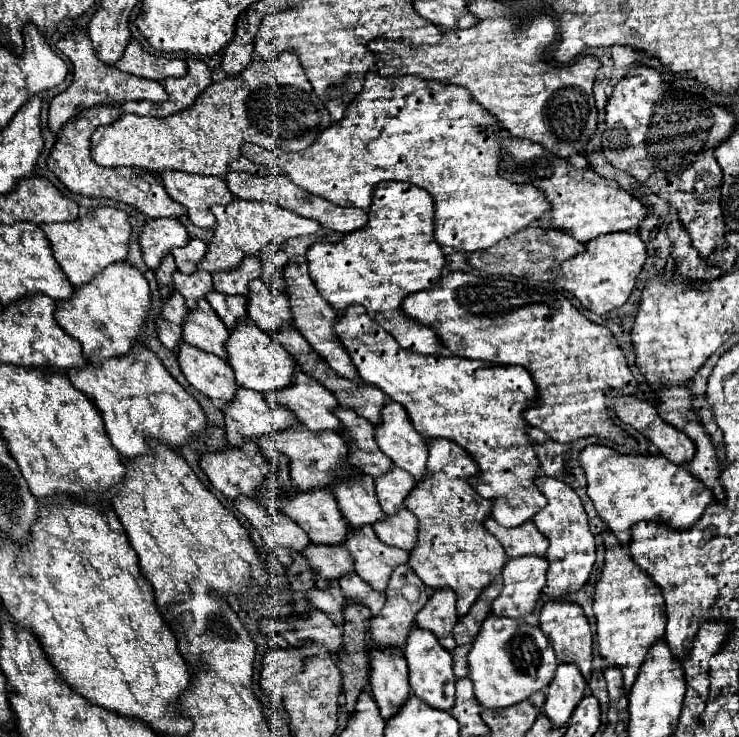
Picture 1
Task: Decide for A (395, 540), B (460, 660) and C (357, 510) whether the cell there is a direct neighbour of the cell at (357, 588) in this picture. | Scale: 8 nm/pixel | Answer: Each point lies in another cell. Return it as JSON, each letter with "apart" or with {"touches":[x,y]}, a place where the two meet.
{"A":"apart","B":"apart","C":"apart"}

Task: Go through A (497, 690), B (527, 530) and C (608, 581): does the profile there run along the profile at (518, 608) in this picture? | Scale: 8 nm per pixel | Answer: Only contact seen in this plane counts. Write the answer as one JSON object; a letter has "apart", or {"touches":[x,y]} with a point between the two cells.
{"A":{"touches":[509,617]},"B":{"touches":[527,555]},"C":"apart"}

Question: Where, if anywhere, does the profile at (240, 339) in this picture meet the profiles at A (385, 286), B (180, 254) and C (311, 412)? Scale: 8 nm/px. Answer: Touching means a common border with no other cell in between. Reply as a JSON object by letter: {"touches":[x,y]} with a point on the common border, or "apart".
{"A":"apart","B":"apart","C":{"touches":[284,387]}}

